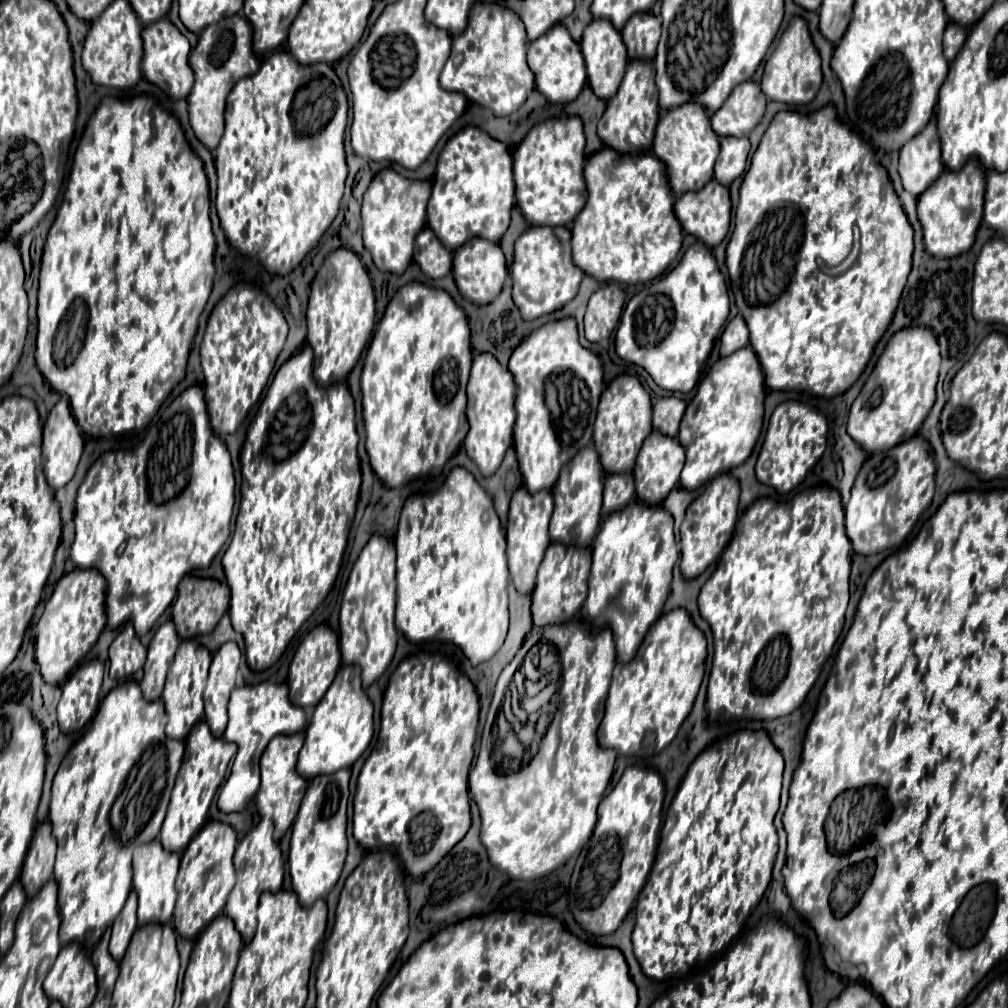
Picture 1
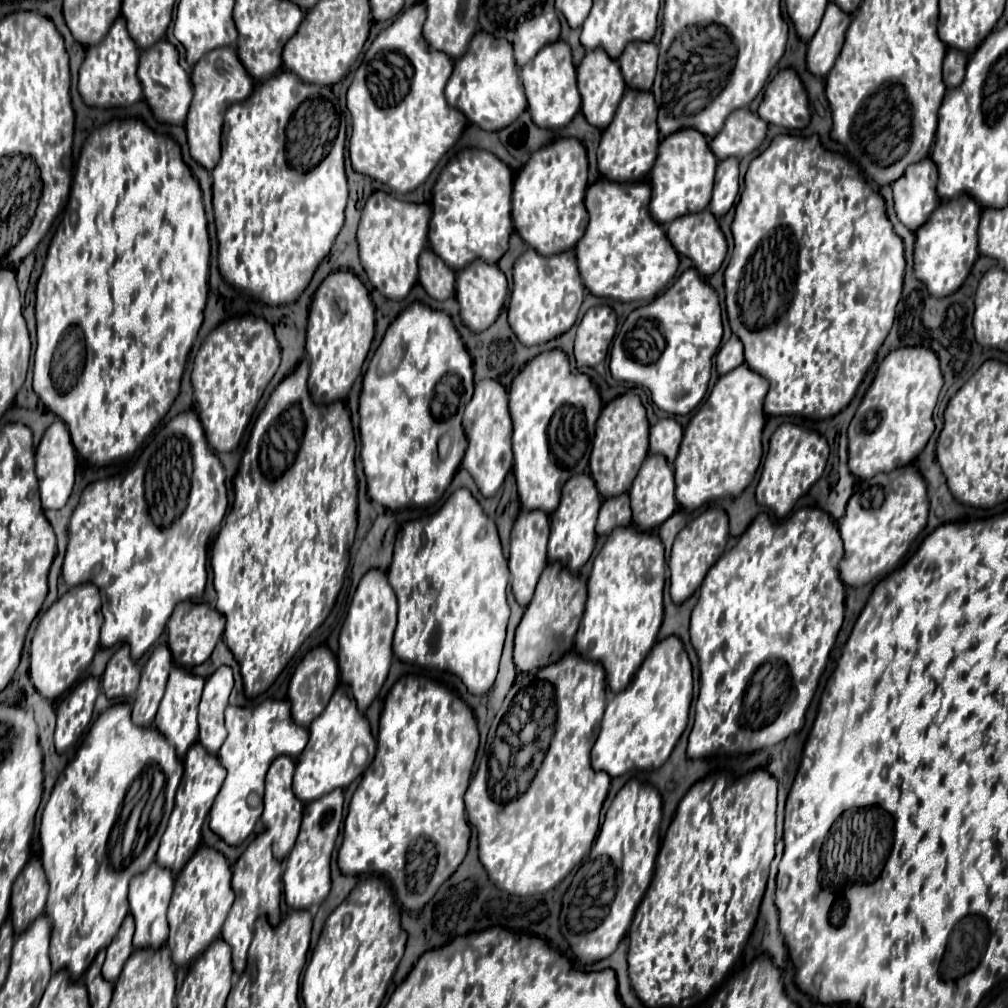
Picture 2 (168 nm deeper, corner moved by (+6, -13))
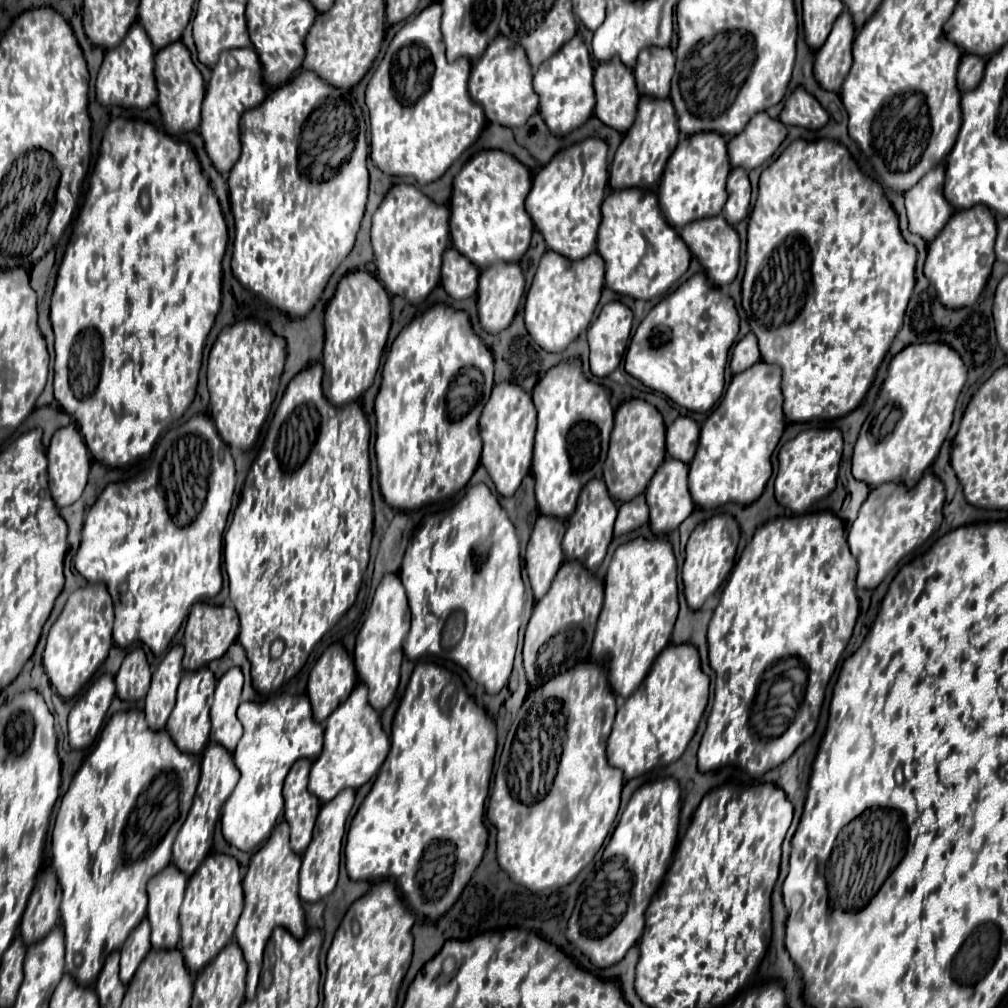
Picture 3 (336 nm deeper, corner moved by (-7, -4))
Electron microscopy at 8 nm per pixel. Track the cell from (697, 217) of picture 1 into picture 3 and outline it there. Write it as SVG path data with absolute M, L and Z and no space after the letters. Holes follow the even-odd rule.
M721 214L689 222L681 230L681 238L691 248L691 252L699 258L701 266L705 268L709 280L715 286L727 286L729 282L733 282L733 278L737 276L737 270L739 270L739 236L737 236L735 228L731 224L727 224L727 220Z

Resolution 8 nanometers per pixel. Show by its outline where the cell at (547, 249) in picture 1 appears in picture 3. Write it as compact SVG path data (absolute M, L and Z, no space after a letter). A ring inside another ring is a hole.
M547 250L537 266L531 288L525 296L525 326L531 338L547 352L561 352L583 330L587 330L603 288L605 262L597 252L581 260L569 260L553 250Z

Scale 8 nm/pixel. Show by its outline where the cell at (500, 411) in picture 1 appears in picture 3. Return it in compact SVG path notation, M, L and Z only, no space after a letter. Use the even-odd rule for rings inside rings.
M499 382L493 386L491 398L485 404L479 418L479 432L483 440L481 464L487 468L495 488L503 496L513 496L519 488L523 476L531 468L533 456L533 436L535 436L535 406L531 402L531 394L523 392L517 384Z

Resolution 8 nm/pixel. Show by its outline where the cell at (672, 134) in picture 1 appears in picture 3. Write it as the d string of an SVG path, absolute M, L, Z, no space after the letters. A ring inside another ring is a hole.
M697 132L695 136L683 138L679 142L679 148L675 148L675 152L671 154L659 186L659 204L663 208L663 214L667 216L667 222L679 230L691 220L717 216L727 200L725 180L729 172L731 162L723 136L719 136L717 132Z

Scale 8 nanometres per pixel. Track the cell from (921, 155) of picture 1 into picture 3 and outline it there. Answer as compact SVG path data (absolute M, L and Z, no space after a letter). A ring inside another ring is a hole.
M939 164L905 192L909 228L925 242L931 242L953 214L951 204L943 196L943 182L945 166Z

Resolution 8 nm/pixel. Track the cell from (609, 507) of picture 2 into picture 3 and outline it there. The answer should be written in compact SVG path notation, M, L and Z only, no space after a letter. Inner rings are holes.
M639 494L629 502L623 502L619 506L619 514L615 520L615 536L627 534L635 528L639 528L641 524L645 524L649 520L649 508L645 504L645 496Z

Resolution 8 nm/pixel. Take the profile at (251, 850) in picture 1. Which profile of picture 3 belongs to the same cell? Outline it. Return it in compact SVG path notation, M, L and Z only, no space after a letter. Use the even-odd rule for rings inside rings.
M283 820L275 826L269 840L253 854L247 874L243 878L245 910L237 922L235 940L239 944L239 948L243 950L243 956L249 966L249 970L247 970L247 1000L255 998L255 988L259 982L265 942L269 940L273 928L283 926L295 938L303 938L303 934L305 934L305 914L303 914L301 900L297 894L299 866L301 866L301 856L289 848L289 826Z

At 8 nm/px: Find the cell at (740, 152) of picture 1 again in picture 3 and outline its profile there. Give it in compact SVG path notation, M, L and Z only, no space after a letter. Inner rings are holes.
M733 168L727 178L727 204L723 208L723 216L729 224L737 224L749 214L751 202L751 182L745 168Z

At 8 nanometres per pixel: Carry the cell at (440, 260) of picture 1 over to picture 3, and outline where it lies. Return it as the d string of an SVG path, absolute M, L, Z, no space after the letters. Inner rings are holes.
M447 248L443 252L441 284L451 298L463 300L473 296L477 292L477 278L479 278L479 268L473 266L455 248Z

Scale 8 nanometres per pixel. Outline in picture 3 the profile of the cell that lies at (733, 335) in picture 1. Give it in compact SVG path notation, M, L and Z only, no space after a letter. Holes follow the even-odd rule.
M749 332L735 344L735 348L731 352L731 372L739 374L759 360L761 360L761 354L757 348L757 338Z

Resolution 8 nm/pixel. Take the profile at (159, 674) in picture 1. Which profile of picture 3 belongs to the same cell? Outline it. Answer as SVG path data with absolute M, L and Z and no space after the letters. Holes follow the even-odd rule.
M175 644L169 648L163 662L153 672L151 690L147 692L145 698L147 722L153 730L165 728L165 722L175 706L175 692L183 674L181 660L183 660L183 646Z

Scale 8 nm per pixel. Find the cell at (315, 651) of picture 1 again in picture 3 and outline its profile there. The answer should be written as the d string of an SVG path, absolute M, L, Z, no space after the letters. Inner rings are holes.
M331 644L315 662L307 680L307 694L315 720L325 722L327 716L347 700L355 684L353 660L341 644Z

